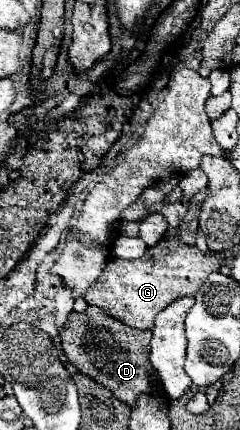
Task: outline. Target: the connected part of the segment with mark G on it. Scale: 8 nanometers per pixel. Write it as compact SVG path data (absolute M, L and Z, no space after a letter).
M200 168L190 170L181 177L179 186L184 194L174 204L146 206L142 200L138 200L138 204L124 210L123 221L140 221L147 214L160 212L168 220L168 230L166 230L164 238L160 242L156 242L154 246L146 248L146 254L138 260L110 258L102 278L94 286L90 286L90 290L86 290L86 294L84 294L84 300L88 304L102 308L112 318L124 322L126 326L138 328L138 330L150 330L154 326L154 318L160 310L164 310L168 304L172 304L180 296L196 296L196 292L200 290L204 280L212 272L218 272L216 254L204 256L196 246L188 246L186 242L182 242L182 246L174 246L174 236L178 232L178 224L182 222L182 218L188 210L190 198L194 196L194 192L200 192L202 188L208 186L208 178Z

